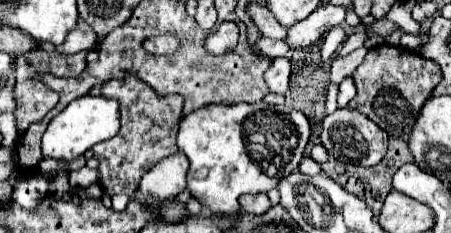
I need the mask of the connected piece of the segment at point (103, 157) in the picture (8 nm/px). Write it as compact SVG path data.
M134 77L106 81L102 85L102 95L120 101L122 127L114 139L98 143L94 147L94 155L100 161L100 167L98 167L100 185L108 195L126 193L128 197L132 197L138 187L138 179L146 173L146 169L150 169L154 163L168 157L170 153L178 151L176 133L180 123L182 97L168 95L158 99L158 95L150 91L150 87L146 87L142 80Z

